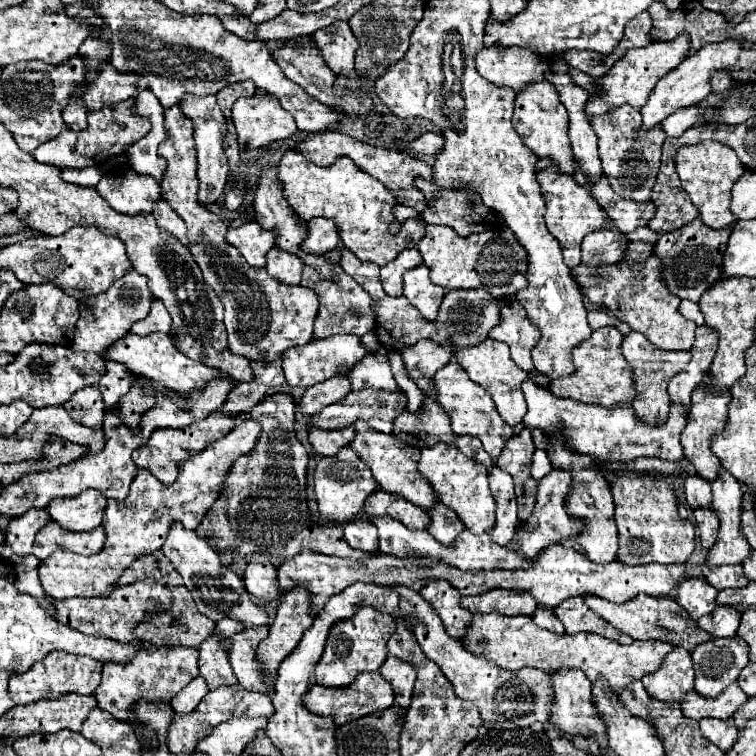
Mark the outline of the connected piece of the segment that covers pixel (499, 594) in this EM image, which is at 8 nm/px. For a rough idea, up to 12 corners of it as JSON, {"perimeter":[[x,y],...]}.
{"perimeter":[[493,589],[461,597],[471,613],[531,613],[535,599],[523,591]]}

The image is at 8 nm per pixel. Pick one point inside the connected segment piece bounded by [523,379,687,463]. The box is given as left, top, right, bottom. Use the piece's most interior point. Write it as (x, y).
(615, 434)

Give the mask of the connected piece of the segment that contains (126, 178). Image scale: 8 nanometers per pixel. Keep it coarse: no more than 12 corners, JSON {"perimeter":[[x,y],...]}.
{"perimeter":[[107,173],[95,189],[115,211],[153,213],[159,183]]}

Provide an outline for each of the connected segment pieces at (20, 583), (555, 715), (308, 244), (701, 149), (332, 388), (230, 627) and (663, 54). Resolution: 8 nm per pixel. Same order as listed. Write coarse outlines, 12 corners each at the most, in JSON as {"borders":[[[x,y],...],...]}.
{"borders":[[[37,571],[19,573],[15,587],[19,593],[35,597],[51,615]],[[581,669],[551,675],[555,705],[549,721],[565,735],[597,735],[605,725],[591,701]],[[311,219],[307,253],[325,253],[339,245],[331,219]],[[723,143],[683,147],[677,173],[713,229],[733,227],[731,187],[745,173]],[[331,377],[307,389],[299,401],[305,415],[343,401],[349,379]],[[237,619],[217,621],[217,629],[231,637],[241,633],[245,625]],[[689,35],[629,49],[589,97],[587,117],[641,109],[689,55]]]}

